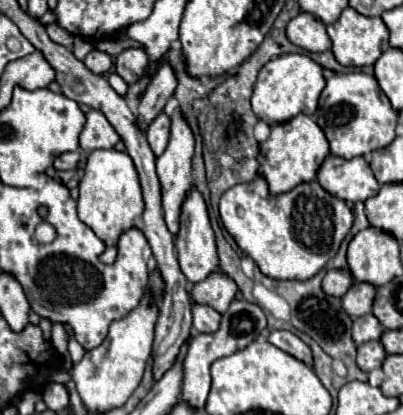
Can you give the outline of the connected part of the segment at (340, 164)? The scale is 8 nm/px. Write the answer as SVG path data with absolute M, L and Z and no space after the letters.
M329 155L317 173L317 181L325 191L349 203L365 201L373 197L381 187L363 157L355 157L349 161L337 159L335 165L335 155Z

